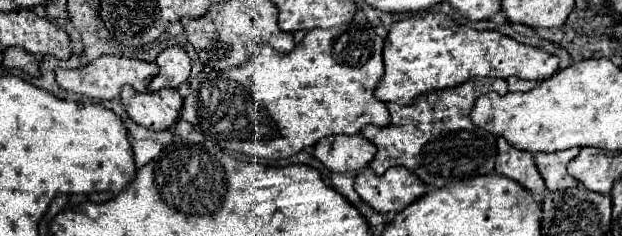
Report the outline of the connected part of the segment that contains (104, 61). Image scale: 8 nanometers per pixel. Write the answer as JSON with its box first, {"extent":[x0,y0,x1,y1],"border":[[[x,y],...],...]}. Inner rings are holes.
{"extent":[56,55,158,99],"border":[[[102,55],[96,61],[80,67],[80,69],[56,69],[56,83],[66,89],[66,91],[74,91],[74,93],[82,93],[88,97],[96,97],[96,99],[114,99],[120,95],[120,87],[122,85],[132,85],[136,91],[146,91],[148,83],[158,75],[158,65],[156,63],[148,63],[148,61],[138,61],[138,59],[126,59],[120,55]]]}

